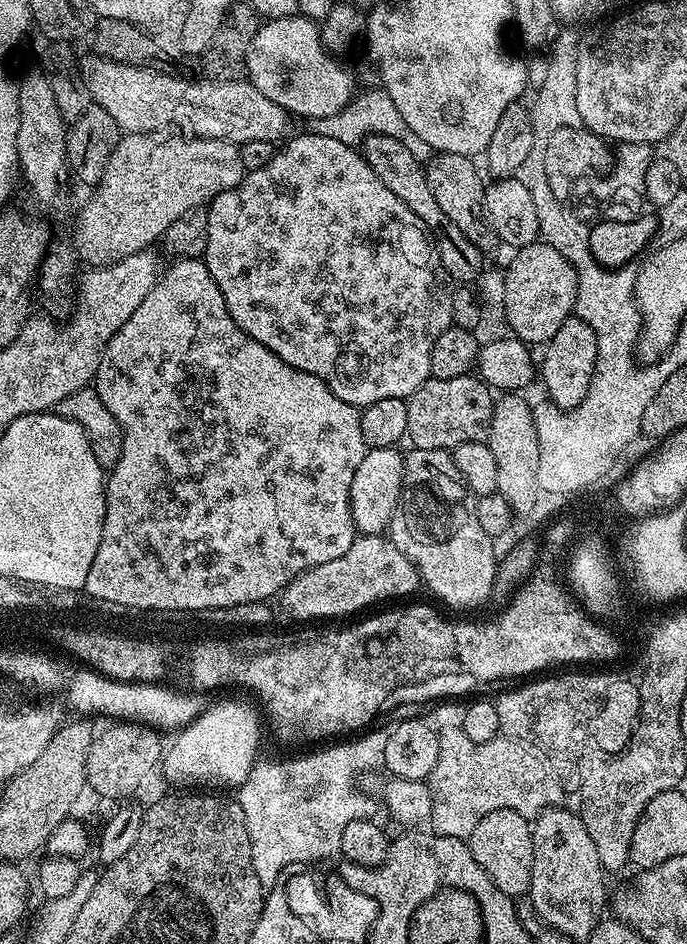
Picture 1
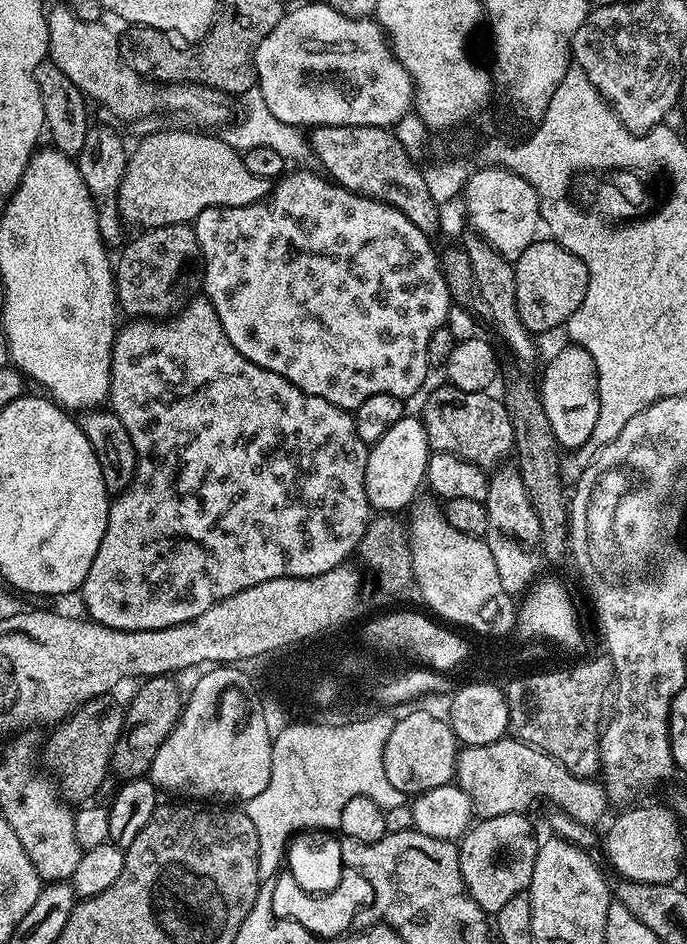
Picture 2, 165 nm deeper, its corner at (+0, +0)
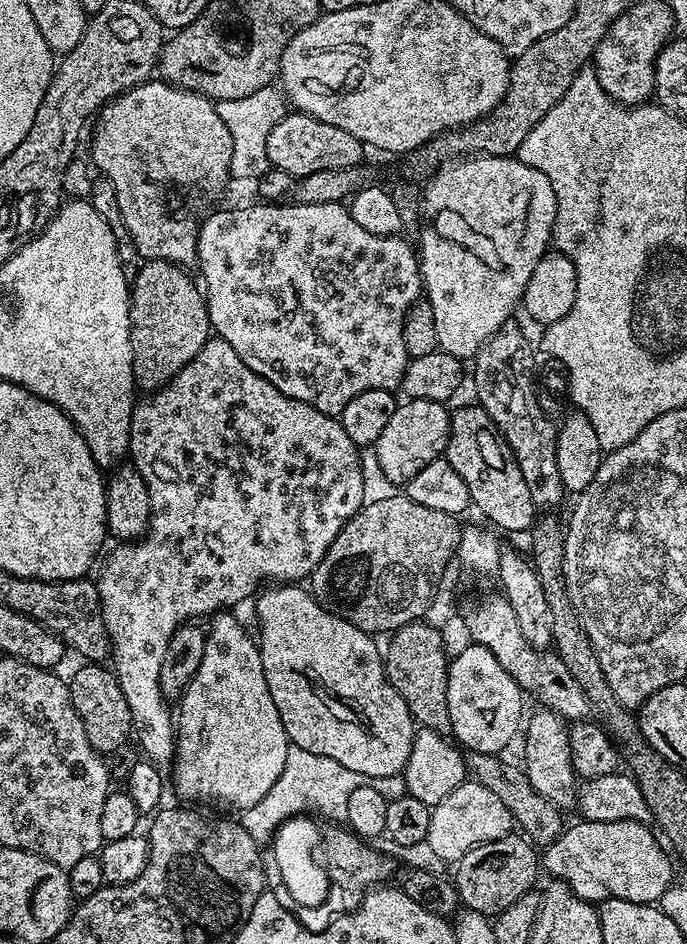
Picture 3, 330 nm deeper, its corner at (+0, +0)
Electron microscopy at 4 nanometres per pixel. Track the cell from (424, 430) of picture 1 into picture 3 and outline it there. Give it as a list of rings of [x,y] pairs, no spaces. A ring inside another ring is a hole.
[[[473,406],[451,413],[446,458],[450,466],[458,470],[462,482],[466,482],[472,504],[488,515],[490,523],[497,524],[504,532],[527,533],[531,529],[537,519],[538,509],[530,498],[526,478],[522,478],[522,470],[518,470],[518,462],[510,446],[484,408]]]

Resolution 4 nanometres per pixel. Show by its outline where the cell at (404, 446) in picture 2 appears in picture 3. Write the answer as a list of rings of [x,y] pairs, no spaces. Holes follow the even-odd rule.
[[[405,399],[394,410],[394,418],[390,418],[390,423],[386,425],[386,430],[382,430],[382,438],[378,438],[378,442],[374,445],[376,452],[376,460],[380,463],[380,472],[392,484],[407,485],[410,478],[414,478],[414,474],[418,474],[418,470],[422,470],[422,466],[426,466],[429,462],[437,459],[448,447],[448,421],[450,412],[441,401],[438,400],[409,400]]]

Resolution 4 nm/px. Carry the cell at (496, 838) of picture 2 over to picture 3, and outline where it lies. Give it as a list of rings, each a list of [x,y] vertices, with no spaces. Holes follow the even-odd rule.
[[[509,834],[494,842],[474,846],[455,868],[454,883],[461,905],[469,912],[481,912],[486,917],[495,918],[499,912],[506,910],[506,906],[518,902],[522,894],[537,887],[538,852],[523,835]]]

